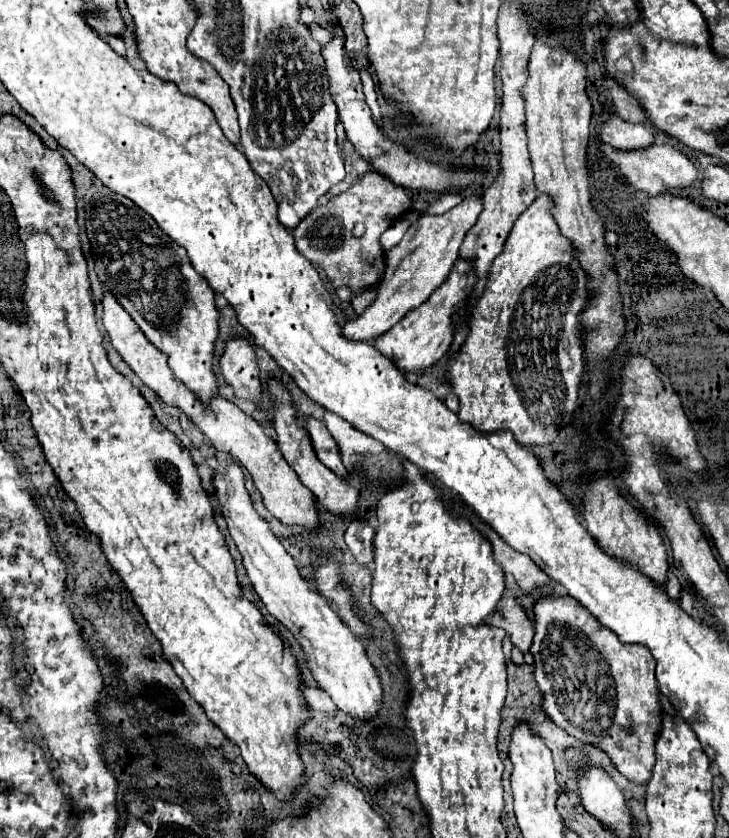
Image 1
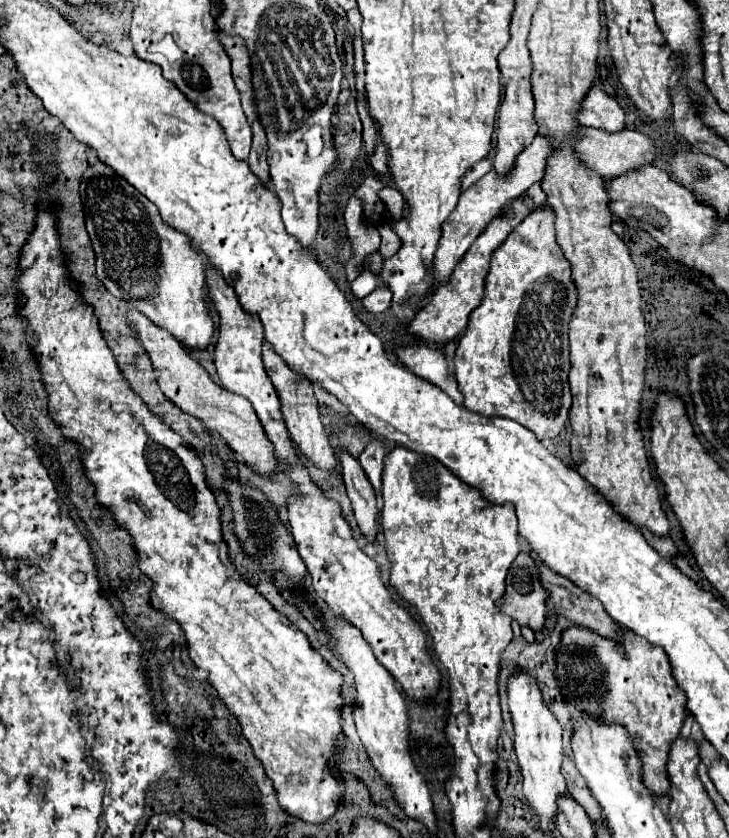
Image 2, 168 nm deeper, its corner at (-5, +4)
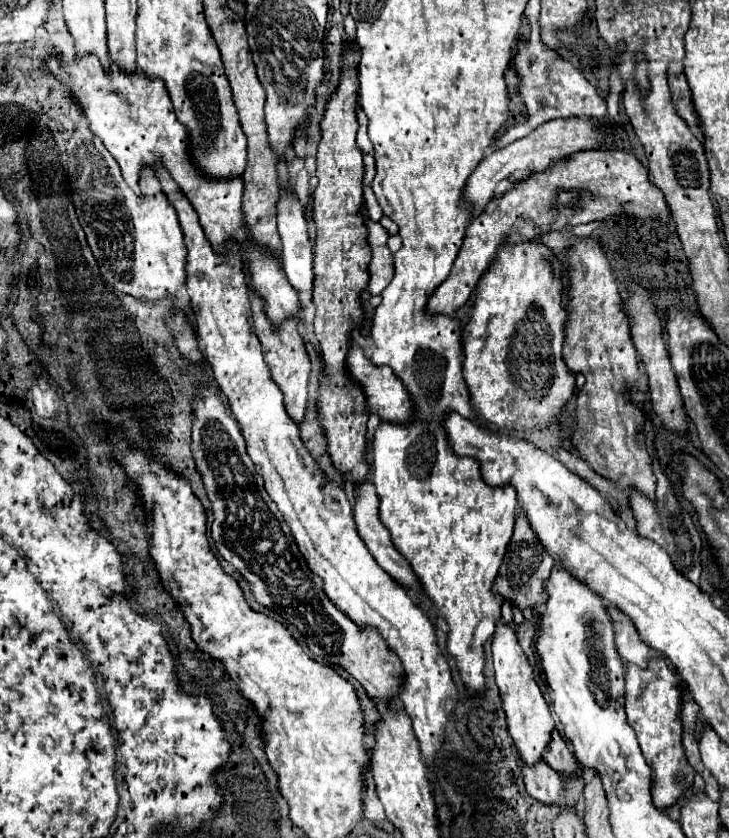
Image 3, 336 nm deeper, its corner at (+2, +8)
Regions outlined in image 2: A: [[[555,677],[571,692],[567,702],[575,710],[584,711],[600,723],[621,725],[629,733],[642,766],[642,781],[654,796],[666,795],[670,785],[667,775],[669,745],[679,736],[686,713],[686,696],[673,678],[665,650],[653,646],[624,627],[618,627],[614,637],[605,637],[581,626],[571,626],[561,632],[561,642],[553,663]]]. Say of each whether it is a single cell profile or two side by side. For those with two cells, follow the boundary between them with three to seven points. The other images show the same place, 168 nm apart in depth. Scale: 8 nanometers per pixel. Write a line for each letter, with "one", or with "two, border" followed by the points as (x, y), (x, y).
A: one

